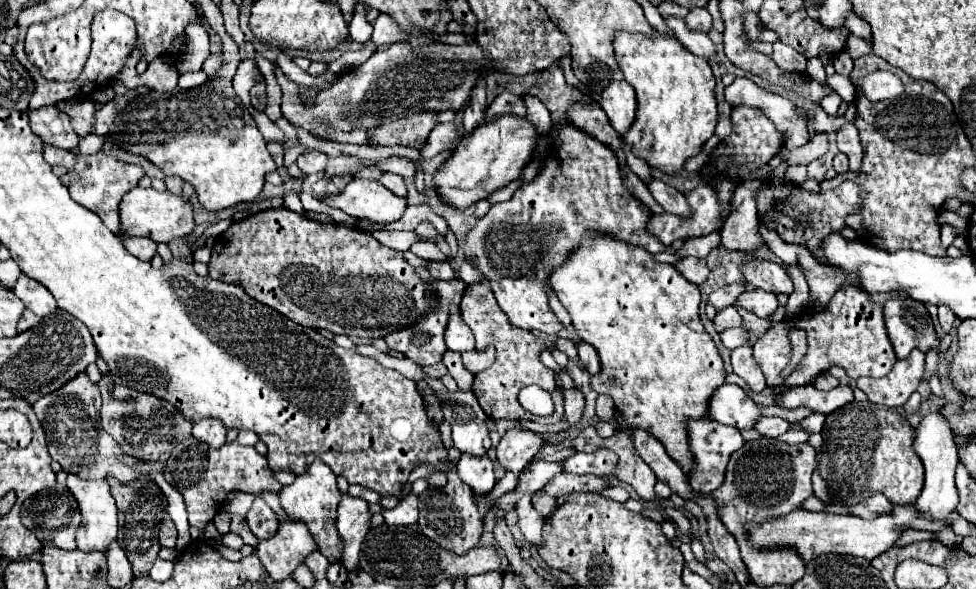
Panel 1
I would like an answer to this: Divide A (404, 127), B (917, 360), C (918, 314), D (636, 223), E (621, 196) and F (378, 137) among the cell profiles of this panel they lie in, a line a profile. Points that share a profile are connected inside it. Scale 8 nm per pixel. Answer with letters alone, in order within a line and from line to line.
A F
B
C
D E

